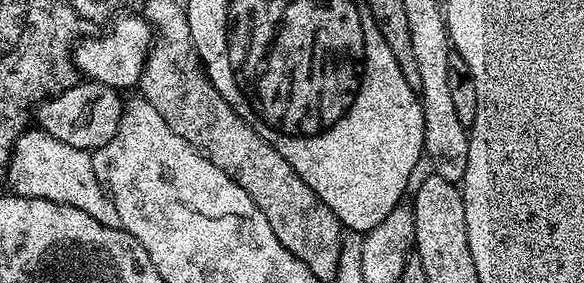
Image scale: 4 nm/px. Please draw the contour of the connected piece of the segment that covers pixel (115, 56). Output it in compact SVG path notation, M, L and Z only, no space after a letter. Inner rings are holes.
M143 16L123 17L115 22L117 25L109 33L85 37L74 49L74 64L87 80L108 85L117 91L125 91L131 85L132 88L139 86L144 60L154 44L153 26Z

